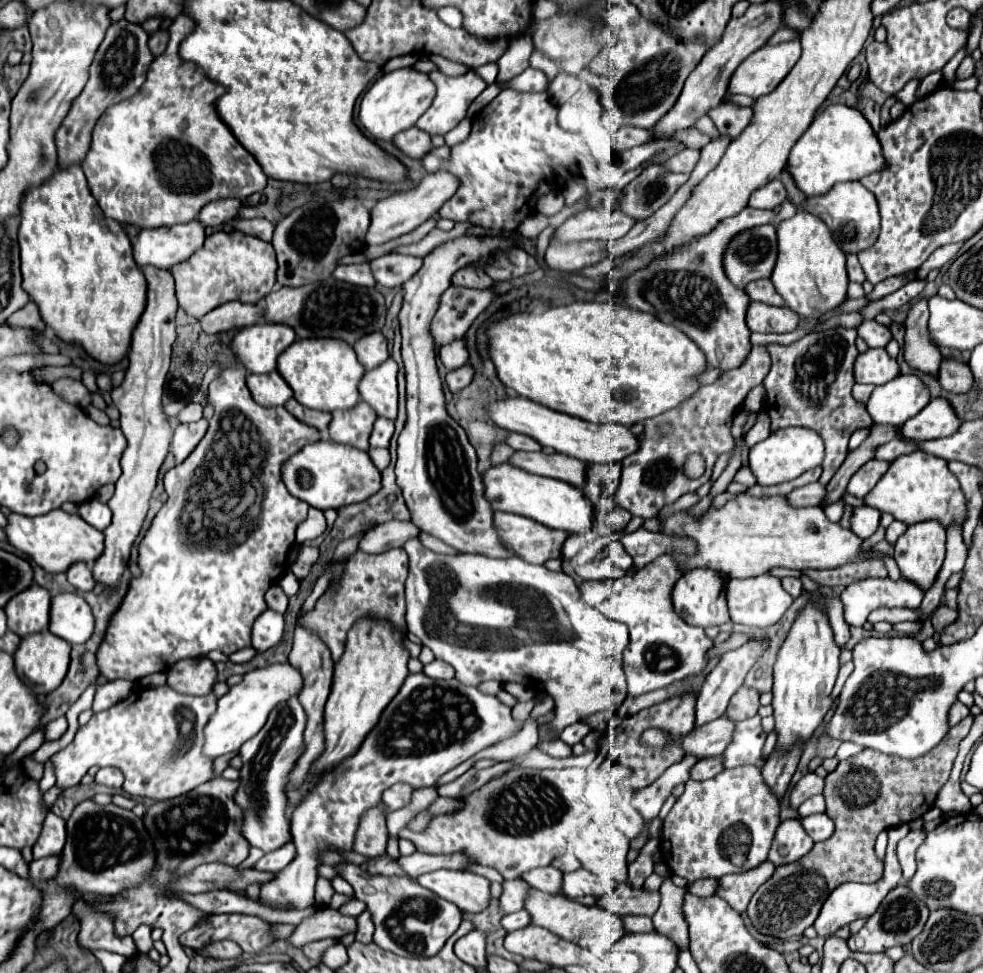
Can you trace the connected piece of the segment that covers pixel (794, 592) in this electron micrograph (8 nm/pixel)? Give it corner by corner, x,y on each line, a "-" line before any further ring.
786,577
786,579
782,579
782,585
784,585
784,589
786,589
794,599
802,595
802,581
800,581
800,579
796,579
796,577

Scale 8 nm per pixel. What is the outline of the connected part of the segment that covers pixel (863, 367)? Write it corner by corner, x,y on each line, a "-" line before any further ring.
866,349
854,361
856,383
884,385
896,375
900,375
900,367
892,357
888,357
884,349

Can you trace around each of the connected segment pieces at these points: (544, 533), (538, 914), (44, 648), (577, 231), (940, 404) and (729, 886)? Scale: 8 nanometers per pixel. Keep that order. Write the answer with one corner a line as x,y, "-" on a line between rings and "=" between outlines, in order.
500,511
494,513
494,525
504,545
528,563
542,565
548,559
562,557
562,545
568,537
566,531
550,529
534,519
=
532,889
530,897
526,899
526,907
524,909
532,915
532,923
534,925
544,927
544,929
556,933
558,937
562,937
566,941
572,941
572,943
578,943
578,945
584,945
584,939
588,939
592,935
598,935
598,931
602,927
604,927
604,933
612,931
614,943
628,933
624,929
624,923
622,923
622,919
618,915
612,915
610,911
604,911
604,907
596,907
596,905
586,907
586,905
580,905
576,901
570,901
564,895
544,895
542,891
=
50,631
32,633
22,639
14,661
16,673
30,683
38,695
46,695
62,683
68,671
70,643
=
604,207
582,211
570,217
564,225
554,231
552,241
570,243
570,241
586,241
586,239
602,239
602,241
616,241
624,237
636,219
622,213
622,211
606,211
=
944,399
930,401
928,407
920,411
920,415
908,419
908,423
902,425
900,437
922,443
928,439
940,439
940,437
948,437
956,433
956,427
960,423
956,423
956,417
952,415
950,409
952,407
948,407
=
764,861
760,867
756,867
756,871
746,871
744,875
726,875
724,879
718,881
716,893
718,897
722,897
734,911
738,911
740,915
746,911
752,895
758,891
758,887
762,883
768,881
768,877
774,873
776,867
772,867
772,863

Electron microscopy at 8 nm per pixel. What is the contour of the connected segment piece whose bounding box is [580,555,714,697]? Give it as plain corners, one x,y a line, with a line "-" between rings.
660,555
644,567
644,571
634,575
606,581
584,581
580,585
584,603
592,605
608,619
626,623
630,629
630,643
624,651
624,673
628,693
634,697
668,687
676,681
686,681
686,677
698,675
708,665
708,651
714,645
712,639
706,637
704,629
688,627
676,611
672,611
670,593
680,577
676,561
668,555

